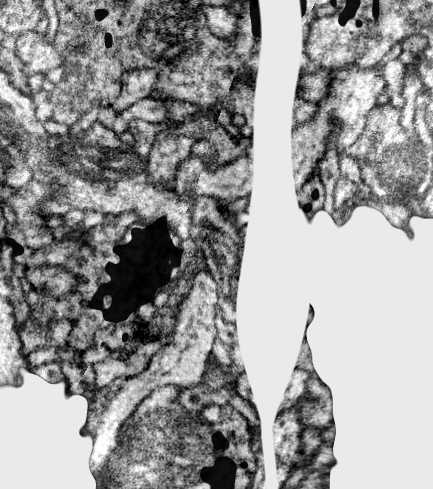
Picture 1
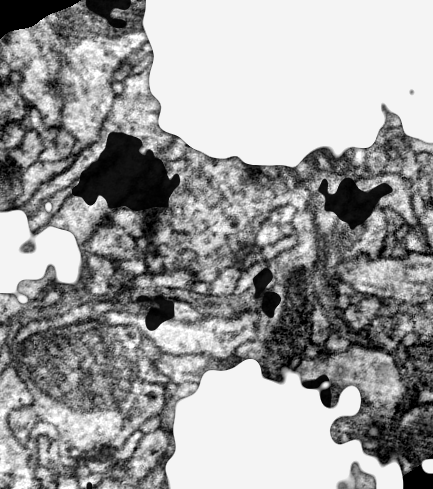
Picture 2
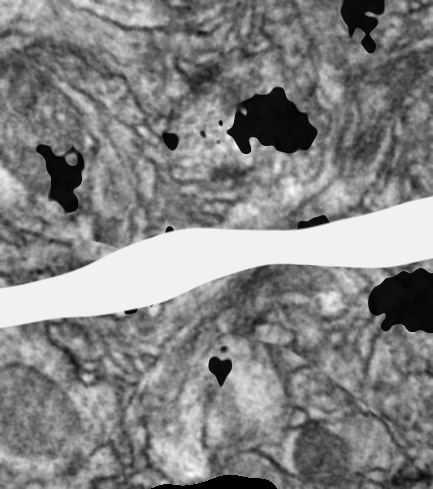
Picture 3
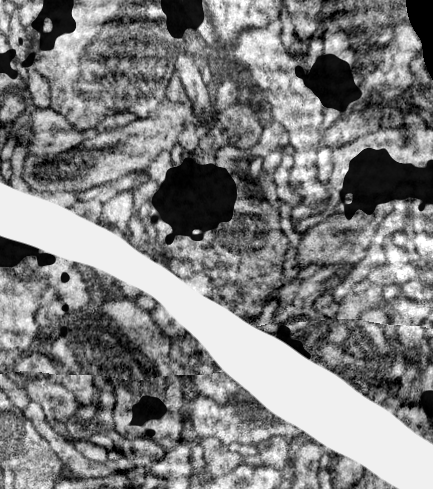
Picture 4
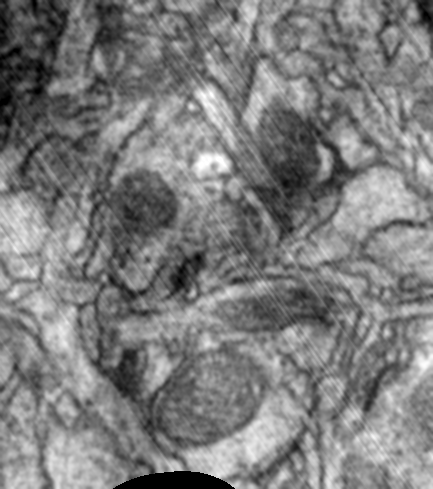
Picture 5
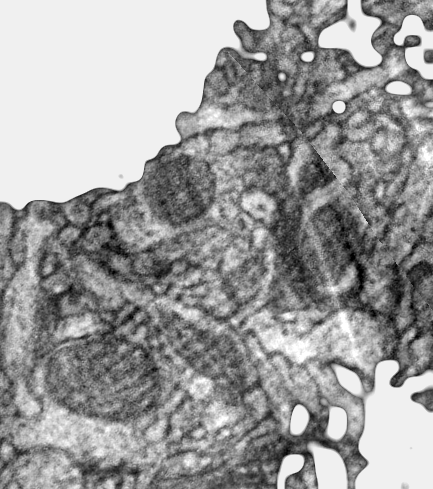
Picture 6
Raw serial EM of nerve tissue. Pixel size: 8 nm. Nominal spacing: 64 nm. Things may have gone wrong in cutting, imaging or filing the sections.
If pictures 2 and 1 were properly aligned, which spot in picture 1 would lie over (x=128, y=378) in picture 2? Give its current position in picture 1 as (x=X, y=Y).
(x=197, y=424)

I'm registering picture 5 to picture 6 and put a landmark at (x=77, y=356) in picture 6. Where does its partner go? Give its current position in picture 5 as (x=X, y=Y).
(x=175, y=399)

